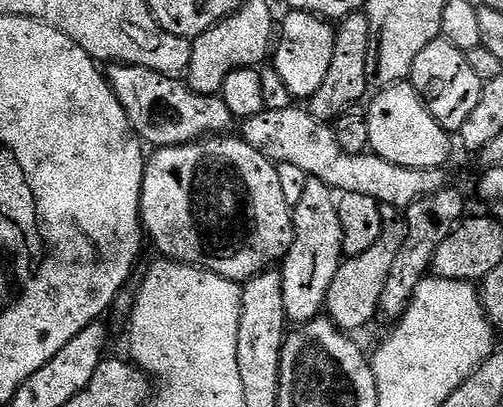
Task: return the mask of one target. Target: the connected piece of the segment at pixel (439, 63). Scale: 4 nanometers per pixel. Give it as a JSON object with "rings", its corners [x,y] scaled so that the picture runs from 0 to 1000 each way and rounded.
{"rings":[[[875,93],[853,103],[853,113],[837,123],[837,135],[821,152],[813,204],[823,211],[825,229],[837,238],[865,297],[893,329],[905,329],[917,310],[924,310],[948,251],[956,251],[956,221],[964,201],[948,192],[940,162],[932,162],[924,128],[901,113],[901,103]]]}

